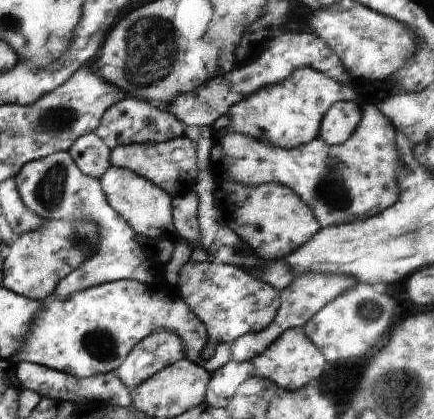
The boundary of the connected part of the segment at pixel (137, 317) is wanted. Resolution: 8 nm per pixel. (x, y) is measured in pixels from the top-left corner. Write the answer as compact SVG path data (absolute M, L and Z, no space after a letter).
M121 279L120 281L105 283L96 287L72 294L69 298L49 297L41 301L41 308L37 312L40 316L33 322L32 332L28 334L24 349L17 354L17 360L37 363L77 378L89 378L98 374L113 373L124 364L128 354L137 344L159 330L173 331L184 339L187 358L201 366L209 373L223 369L232 360L232 350L229 343L217 344L213 356L208 360L201 357L201 351L208 343L208 334L203 322L182 298L174 285L160 283L157 286Z

